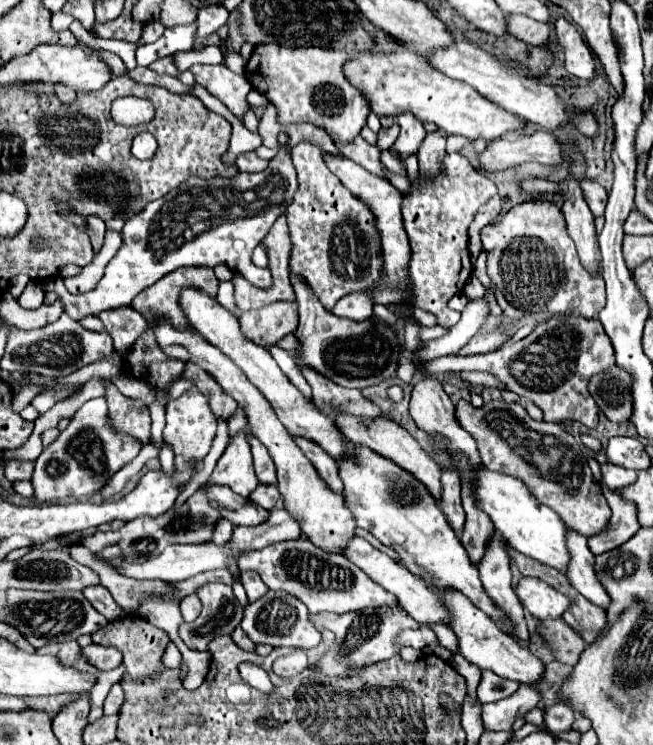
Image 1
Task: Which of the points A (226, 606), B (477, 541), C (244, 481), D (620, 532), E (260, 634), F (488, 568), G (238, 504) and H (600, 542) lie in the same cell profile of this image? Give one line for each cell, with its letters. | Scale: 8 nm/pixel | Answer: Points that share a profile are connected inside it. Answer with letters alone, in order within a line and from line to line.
A
B
C
D H
E
F
G

